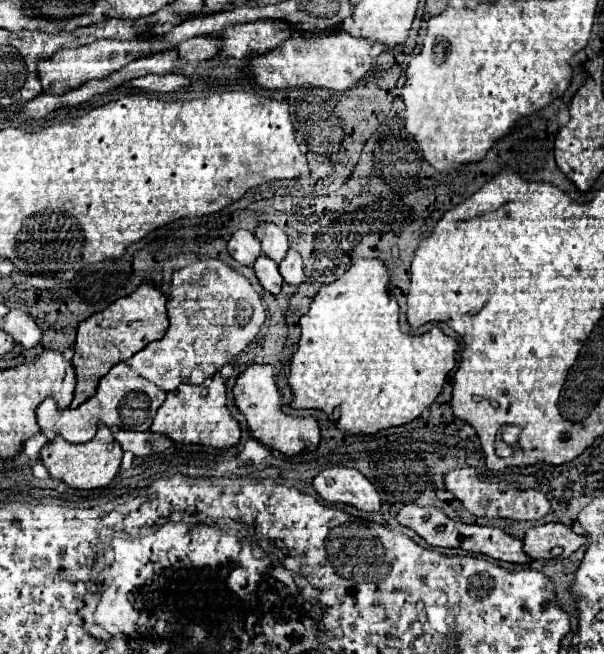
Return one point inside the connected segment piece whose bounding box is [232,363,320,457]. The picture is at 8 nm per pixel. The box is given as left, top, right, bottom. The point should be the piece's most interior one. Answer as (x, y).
(256, 393)

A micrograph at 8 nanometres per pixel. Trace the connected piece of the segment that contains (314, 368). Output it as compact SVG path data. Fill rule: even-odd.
M360 259L340 279L320 287L308 313L300 317L302 335L298 351L292 355L288 377L294 391L292 405L298 409L316 407L326 411L350 435L370 435L420 417L438 397L446 375L454 369L458 341L448 337L440 327L432 327L422 335L402 333L398 317L398 303L390 291L390 271L382 259Z

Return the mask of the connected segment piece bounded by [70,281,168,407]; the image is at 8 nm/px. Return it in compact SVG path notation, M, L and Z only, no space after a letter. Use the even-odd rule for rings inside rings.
M144 281L132 295L120 297L116 303L110 303L104 311L88 317L78 327L78 337L74 345L72 365L76 367L76 391L70 407L78 407L84 399L92 397L98 381L110 371L118 361L126 361L136 351L144 349L150 341L160 339L168 329L168 311L166 295L152 283Z

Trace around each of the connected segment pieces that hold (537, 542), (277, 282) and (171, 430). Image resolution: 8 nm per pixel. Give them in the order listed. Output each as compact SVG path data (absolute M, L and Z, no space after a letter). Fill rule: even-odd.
M544 523L530 527L524 535L524 551L530 559L570 557L580 545L586 543L584 535L574 533L562 523Z
M262 253L262 255L256 259L254 271L256 271L256 277L260 279L260 283L262 283L262 287L264 287L266 291L270 291L270 293L274 293L274 295L280 291L284 279L282 279L282 275L280 275L280 271L278 271L278 263L272 263L272 259L268 259L268 255Z
M220 371L202 385L180 385L176 393L168 393L166 401L158 409L152 431L168 435L178 443L200 443L208 447L232 447L240 439L238 421L232 417L232 411L226 405L226 381Z

